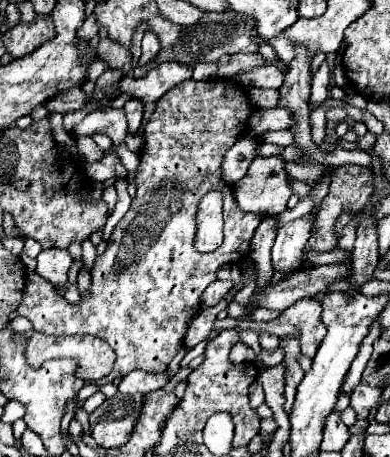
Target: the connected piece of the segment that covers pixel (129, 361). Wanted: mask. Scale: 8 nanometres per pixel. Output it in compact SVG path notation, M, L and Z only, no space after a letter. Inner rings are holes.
M189 79L173 87L165 97L157 101L157 109L145 125L147 129L143 129L145 147L141 151L141 163L135 173L129 173L129 181L137 185L137 197L133 199L125 217L117 223L105 253L95 261L95 267L91 271L93 283L89 289L89 297L83 299L79 305L71 305L55 293L55 287L49 281L45 281L37 273L27 275L27 287L17 313L21 317L27 317L35 331L95 335L99 339L105 339L113 347L117 355L115 367L107 377L99 379L97 385L113 383L117 377L125 377L133 369L143 369L151 373L165 371L179 347L183 345L191 317L195 315L195 311L199 311L201 293L217 279L217 269L225 263L239 263L243 259L243 251L245 255L249 253L251 237L261 223L259 215L255 213L251 213L249 221L245 221L245 229L241 229L241 233L225 233L225 241L215 253L201 255L193 247L193 237L197 231L197 205L205 193L227 187L227 183L223 181L221 163L225 159L225 153L243 135L249 123L249 115L251 103L247 99L247 93L243 91L243 85L235 81Z

